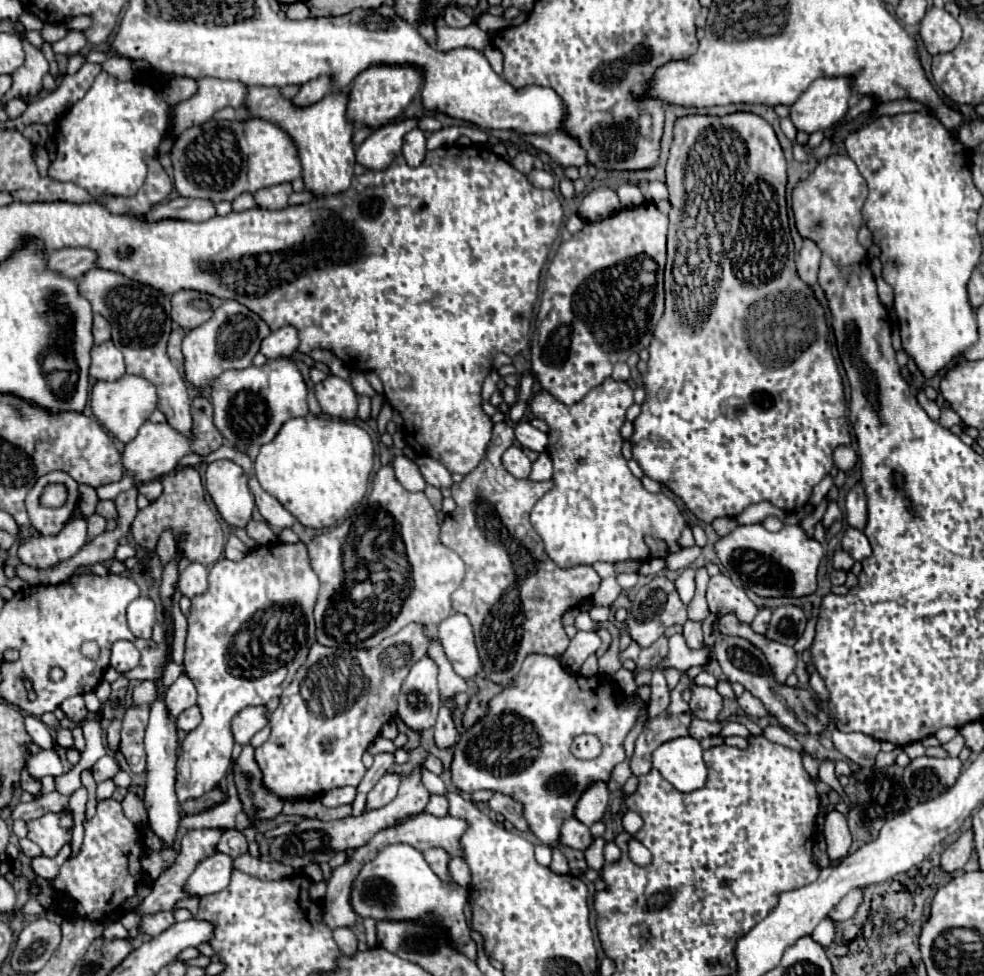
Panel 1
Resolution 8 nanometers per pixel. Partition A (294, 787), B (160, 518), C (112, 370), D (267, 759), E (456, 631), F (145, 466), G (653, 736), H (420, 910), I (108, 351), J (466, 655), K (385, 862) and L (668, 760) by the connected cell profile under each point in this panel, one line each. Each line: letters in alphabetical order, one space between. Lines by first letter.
A D
B
C I
E J
F
G
H K
L

